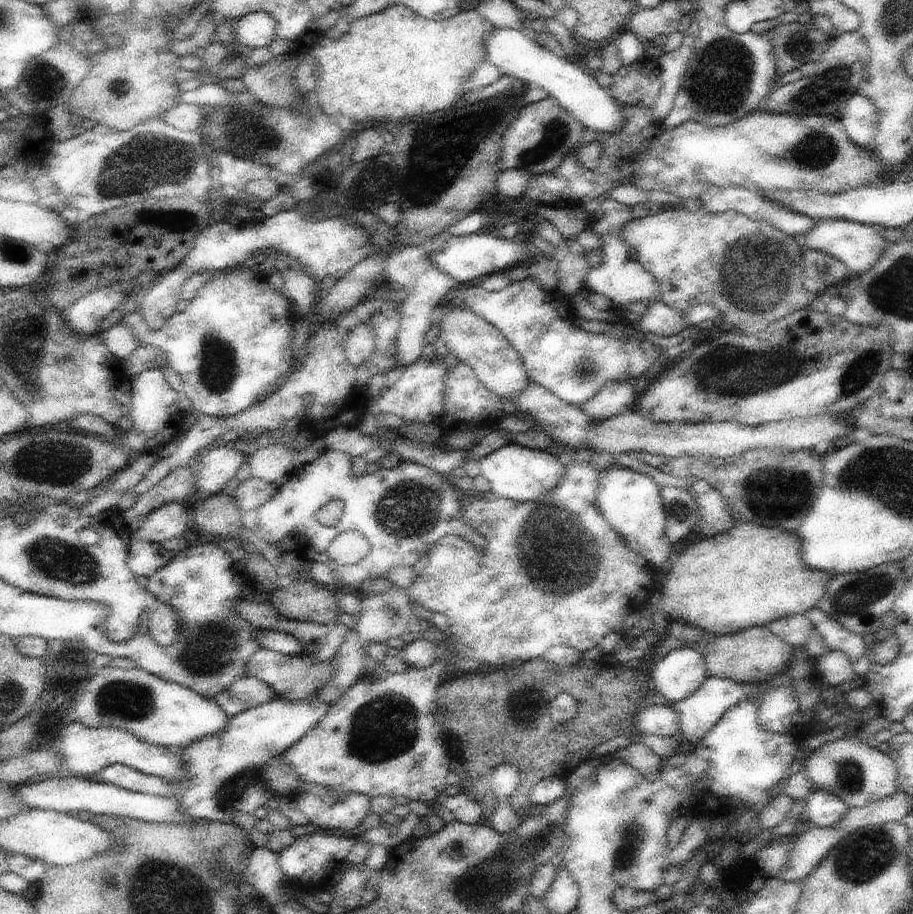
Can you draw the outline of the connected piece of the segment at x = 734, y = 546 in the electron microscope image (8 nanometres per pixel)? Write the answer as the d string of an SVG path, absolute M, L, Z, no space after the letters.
M739 522L728 532L711 537L697 536L692 546L673 556L663 585L658 589L662 594L658 608L669 623L679 618L685 626L692 624L712 634L725 636L754 626L768 626L784 616L810 612L824 598L834 577L830 572L812 570L802 560L800 538L778 528Z

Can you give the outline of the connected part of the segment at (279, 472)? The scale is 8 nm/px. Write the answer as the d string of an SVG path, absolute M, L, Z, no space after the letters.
M276 442L259 449L247 457L252 476L259 480L273 482L278 487L285 485L293 474L297 451L284 442Z

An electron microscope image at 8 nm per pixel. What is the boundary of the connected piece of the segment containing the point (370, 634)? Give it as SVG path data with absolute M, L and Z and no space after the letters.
M392 586L384 592L370 593L362 600L358 620L358 634L363 642L388 645L390 638L408 632L412 618L411 600L402 587Z

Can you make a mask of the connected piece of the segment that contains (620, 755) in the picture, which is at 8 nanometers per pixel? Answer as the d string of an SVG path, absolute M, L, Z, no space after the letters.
M638 741L625 748L619 748L613 753L616 759L631 765L633 768L640 770L640 773L647 780L656 780L662 774L662 762L664 759L656 756L646 744Z

